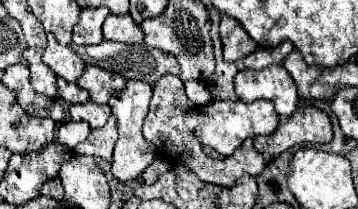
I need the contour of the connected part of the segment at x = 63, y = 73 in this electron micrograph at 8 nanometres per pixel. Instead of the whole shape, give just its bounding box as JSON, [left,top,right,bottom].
[42,36,84,82]

